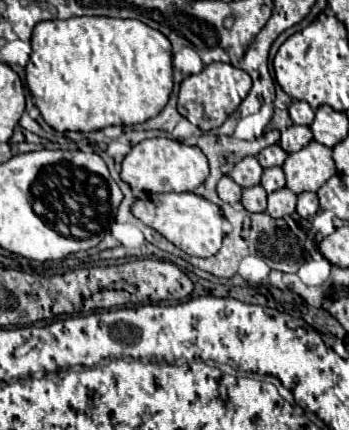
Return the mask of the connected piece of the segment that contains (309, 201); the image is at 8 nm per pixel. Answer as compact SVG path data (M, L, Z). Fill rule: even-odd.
M301 193L297 199L297 213L301 217L311 217L319 211L319 199L315 193Z

